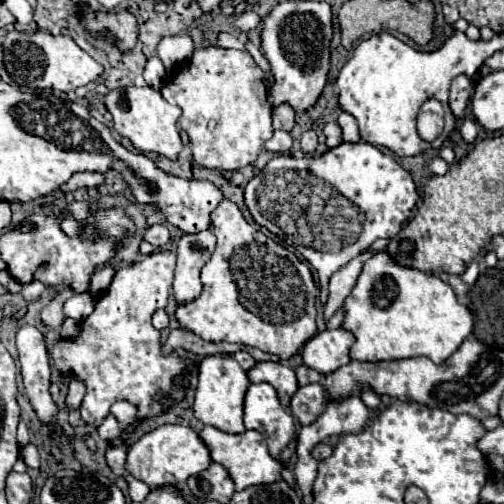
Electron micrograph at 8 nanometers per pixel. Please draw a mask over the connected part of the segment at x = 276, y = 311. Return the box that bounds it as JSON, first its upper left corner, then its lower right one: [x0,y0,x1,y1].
[177,198,317,360]

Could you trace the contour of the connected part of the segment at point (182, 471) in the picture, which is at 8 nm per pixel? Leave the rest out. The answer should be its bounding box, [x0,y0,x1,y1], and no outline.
[125,424,211,488]

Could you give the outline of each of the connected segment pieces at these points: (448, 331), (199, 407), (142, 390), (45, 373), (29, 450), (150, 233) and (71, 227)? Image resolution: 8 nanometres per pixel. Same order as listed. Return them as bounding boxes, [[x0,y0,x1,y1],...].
[[341,250,473,364],[193,354,249,434],[51,248,191,428],[17,326,57,422],[21,444,39,468],[143,226,169,248],[59,218,81,238]]

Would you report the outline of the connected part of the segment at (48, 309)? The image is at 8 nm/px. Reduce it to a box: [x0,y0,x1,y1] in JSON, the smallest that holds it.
[41,288,75,328]

